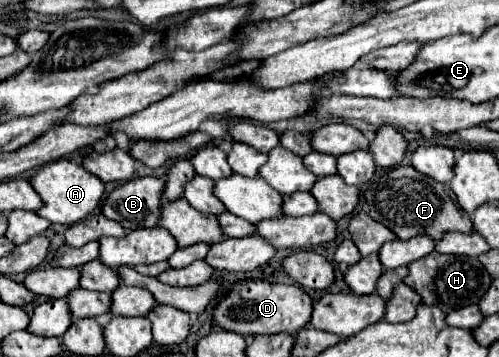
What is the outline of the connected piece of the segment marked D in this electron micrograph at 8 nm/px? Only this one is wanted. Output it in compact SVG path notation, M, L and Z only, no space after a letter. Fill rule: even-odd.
M240 280L234 282L226 296L212 308L214 326L238 334L294 334L308 324L312 300L300 286L270 284L268 280Z

